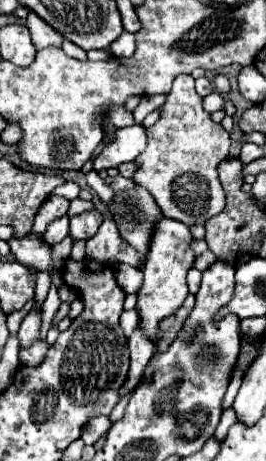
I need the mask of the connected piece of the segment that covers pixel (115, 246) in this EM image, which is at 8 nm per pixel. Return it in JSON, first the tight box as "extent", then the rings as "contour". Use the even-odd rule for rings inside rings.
{"extent":[87,219,143,267],"contour":[[[105,219],[99,227],[99,231],[87,241],[87,257],[95,259],[107,267],[113,267],[113,263],[127,263],[133,267],[143,267],[143,261],[139,259],[139,253],[131,249],[131,245],[123,243],[117,235],[117,225],[113,219]]]}

